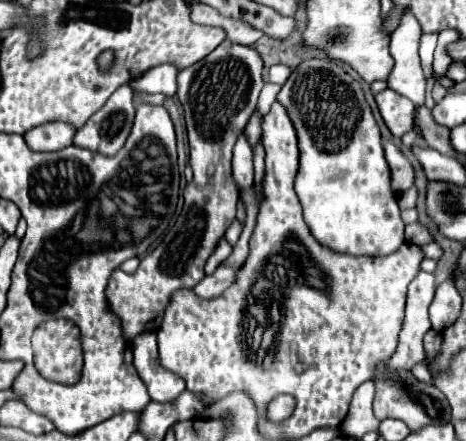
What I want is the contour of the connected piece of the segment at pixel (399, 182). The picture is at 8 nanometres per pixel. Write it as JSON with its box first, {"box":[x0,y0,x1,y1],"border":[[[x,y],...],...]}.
{"box":[383,141,413,195],"border":[[[385,141],[383,149],[385,149],[385,159],[389,163],[389,169],[391,169],[391,189],[393,189],[393,193],[397,195],[397,193],[413,187],[413,167],[411,167],[411,163],[403,157],[403,153],[391,141]]]}

